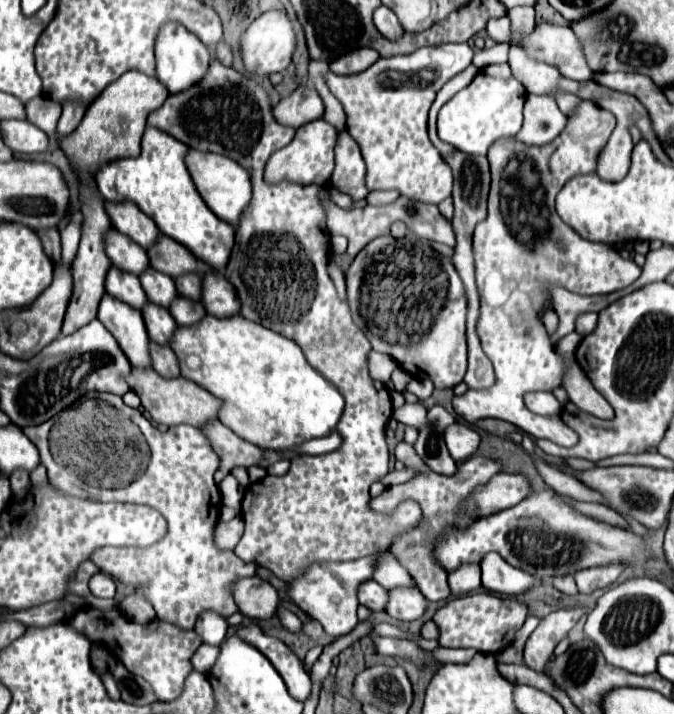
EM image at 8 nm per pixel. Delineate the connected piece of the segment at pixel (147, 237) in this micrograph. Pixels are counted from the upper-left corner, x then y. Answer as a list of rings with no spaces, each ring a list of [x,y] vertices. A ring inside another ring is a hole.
[[[105,202],[105,208],[109,210],[109,216],[111,216],[111,222],[115,224],[115,228],[121,234],[129,236],[133,242],[137,242],[141,248],[149,250],[151,246],[157,244],[157,240],[161,236],[159,228],[133,202],[119,202],[119,204]]]

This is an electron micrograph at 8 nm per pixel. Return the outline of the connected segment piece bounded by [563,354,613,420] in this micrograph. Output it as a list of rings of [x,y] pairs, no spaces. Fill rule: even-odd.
[[[563,354],[563,358],[569,362],[569,376],[565,376],[565,382],[563,382],[563,388],[567,390],[571,402],[595,416],[595,418],[603,418],[603,420],[611,420],[613,418],[613,408],[611,404],[595,390],[595,386],[591,384],[591,380],[585,376],[585,372],[577,366],[573,354]]]

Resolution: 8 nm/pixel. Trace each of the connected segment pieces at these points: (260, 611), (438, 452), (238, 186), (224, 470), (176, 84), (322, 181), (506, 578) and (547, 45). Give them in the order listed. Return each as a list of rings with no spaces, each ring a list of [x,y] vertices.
[[[259,576],[243,578],[237,586],[233,586],[233,590],[241,614],[253,620],[269,620],[277,614],[279,594],[269,582],[261,580]]]
[[[433,406],[427,412],[427,422],[425,426],[419,428],[419,438],[415,442],[415,450],[417,454],[423,458],[423,462],[437,474],[445,474],[445,476],[453,476],[457,472],[457,464],[449,458],[445,440],[443,440],[443,432],[447,426],[451,426],[455,422],[455,416],[449,414],[445,408],[441,406]]]
[[[189,150],[187,154],[187,168],[193,176],[193,182],[201,194],[201,198],[205,200],[205,204],[225,222],[229,222],[231,226],[239,226],[241,214],[247,208],[247,204],[251,202],[253,196],[253,188],[251,188],[251,176],[249,172],[239,166],[237,162],[233,162],[227,156],[219,156],[213,152],[199,152],[199,150]]]
[[[213,422],[203,428],[203,434],[209,438],[213,450],[221,458],[221,466],[215,472],[215,482],[219,484],[233,466],[253,466],[263,460],[263,450],[255,444],[249,444],[247,440],[239,438],[231,428],[227,428],[221,422]]]
[[[165,22],[159,28],[159,34],[155,38],[155,70],[157,78],[169,88],[171,94],[177,90],[185,90],[185,86],[193,86],[193,80],[205,74],[209,58],[211,54],[207,46],[179,22]]]
[[[313,120],[305,126],[301,126],[293,138],[293,142],[285,148],[281,148],[273,158],[269,158],[269,168],[265,168],[265,178],[269,182],[281,182],[281,180],[291,180],[291,182],[301,182],[301,184],[319,184],[325,186],[333,174],[333,150],[337,142],[337,128],[331,126],[325,120]]]
[[[489,552],[479,566],[483,572],[483,588],[495,594],[519,596],[541,584],[541,578],[507,564],[497,552]]]
[[[543,22],[523,40],[523,48],[537,60],[555,66],[565,78],[578,82],[595,80],[599,72],[589,68],[583,46],[571,28]]]

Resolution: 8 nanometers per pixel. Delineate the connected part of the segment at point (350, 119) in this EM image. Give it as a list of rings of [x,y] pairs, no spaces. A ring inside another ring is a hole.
[[[469,44],[425,46],[407,56],[379,58],[361,74],[345,78],[333,72],[327,74],[329,90],[345,106],[347,130],[367,162],[369,190],[399,190],[407,198],[436,205],[451,196],[451,168],[441,160],[427,136],[427,112],[435,100],[433,94],[441,90],[441,82],[465,70],[474,54]],[[423,70],[425,74],[421,74]],[[421,76],[429,76],[433,82],[421,82]]]

